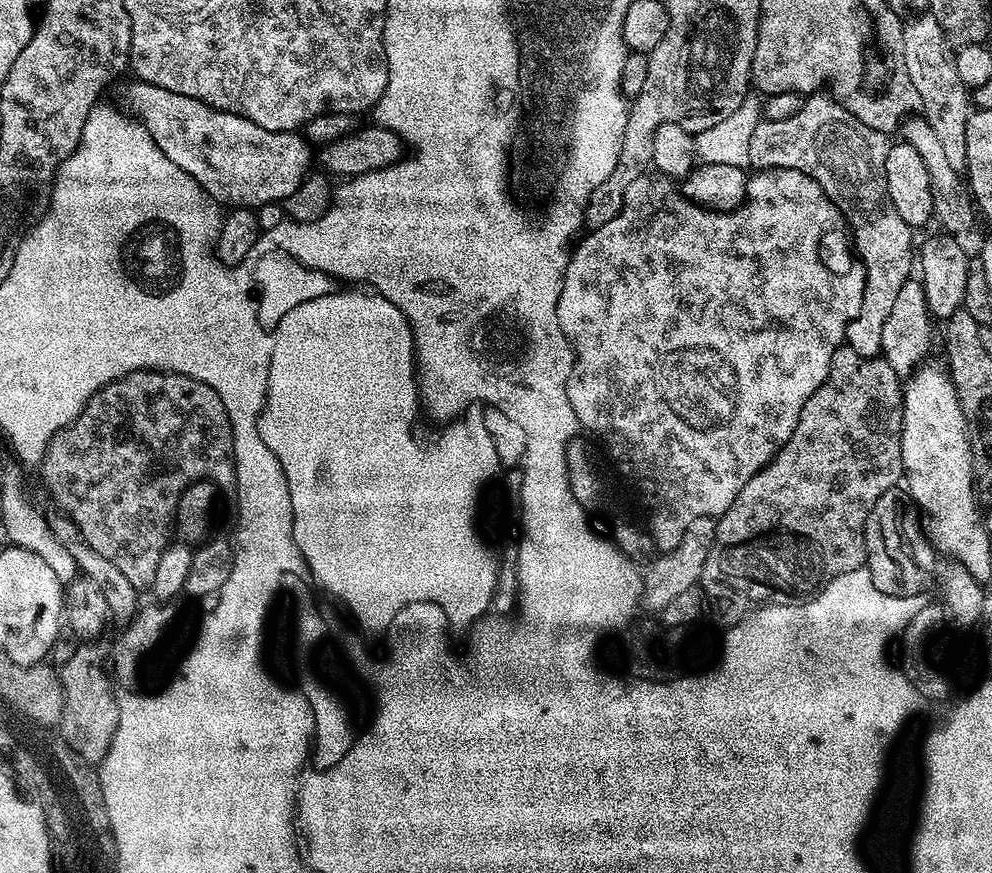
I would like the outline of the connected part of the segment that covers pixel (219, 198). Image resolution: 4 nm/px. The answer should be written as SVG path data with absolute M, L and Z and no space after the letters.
M133 79L131 83L124 92L125 102L132 107L131 115L143 124L158 150L162 150L162 154L166 154L166 158L170 158L178 170L186 170L186 174L190 174L198 186L207 190L217 204L229 209L257 210L266 203L283 202L294 190L298 190L309 175L308 167L314 164L314 148L303 135L295 131L271 132L246 118L212 108L186 94L162 90L162 86L148 84L144 80Z

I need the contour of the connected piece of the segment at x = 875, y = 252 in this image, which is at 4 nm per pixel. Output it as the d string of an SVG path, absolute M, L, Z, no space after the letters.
M828 94L809 95L805 99L801 109L798 110L798 114L794 114L792 118L787 118L786 121L761 119L759 126L754 130L754 134L750 134L750 165L756 170L771 170L774 168L793 168L794 170L798 170L802 174L814 178L818 182L818 186L822 186L824 193L834 202L834 206L838 206L838 210L844 215L844 223L850 233L850 240L854 245L854 251L864 264L864 297L862 298L862 310L856 315L854 324L855 327L878 330L886 322L886 318L890 314L890 306L894 306L894 298L898 298L898 290L902 290L904 283L913 275L914 244L912 248L912 236L914 236L914 229L906 222L902 222L902 218L898 214L898 210L894 210L894 202L890 202L890 194L886 190L886 154L888 153L888 145L890 143L889 137L883 132L879 132L862 122L858 122L858 118L854 118L854 114L847 112L835 98L831 95L824 95Z

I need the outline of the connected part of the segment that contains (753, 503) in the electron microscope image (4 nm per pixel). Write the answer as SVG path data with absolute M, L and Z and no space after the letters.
M848 347L837 348L834 358L830 358L828 376L822 382L822 386L818 386L818 390L814 390L814 394L810 394L806 406L802 406L802 410L798 414L798 422L794 426L794 434L790 434L790 438L777 450L772 461L762 470L758 470L758 474L754 474L754 478L750 478L750 482L746 482L746 486L742 486L742 490L738 490L738 498L734 498L734 502L730 502L730 510L726 510L716 520L716 541L710 547L710 552L706 555L705 560L708 564L708 572L716 572L716 576L720 576L719 584L723 580L728 580L728 584L732 584L732 588L740 588L740 592L748 592L748 596L760 596L760 600L765 604L771 604L773 600L784 600L784 592L788 592L788 596L796 596L796 592L808 592L808 588L812 588L812 584L816 584L821 589L834 577L846 574L855 568L865 567L868 559L864 541L866 518L870 514L874 502L878 502L878 498L882 498L882 494L893 491L902 480L900 466L901 377L896 375L894 366L890 366L890 362L886 362L883 355L863 356L862 353L855 352L854 349Z

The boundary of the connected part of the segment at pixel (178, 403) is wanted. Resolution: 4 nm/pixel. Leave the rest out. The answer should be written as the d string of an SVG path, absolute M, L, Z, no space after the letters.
M131 372L95 392L88 399L87 406L80 411L75 422L65 426L58 434L54 434L54 438L48 443L44 462L39 465L38 472L44 475L44 484L48 487L53 502L56 503L55 507L73 520L85 542L102 554L107 561L114 562L115 566L126 574L127 581L137 590L147 589L154 582L154 573L158 570L158 558L162 558L162 554L173 539L176 507L186 489L191 484L197 484L199 480L207 480L220 490L231 489L235 485L236 458L232 454L232 423L226 414L226 406L222 406L222 398L217 392L210 390L210 386L177 372Z

